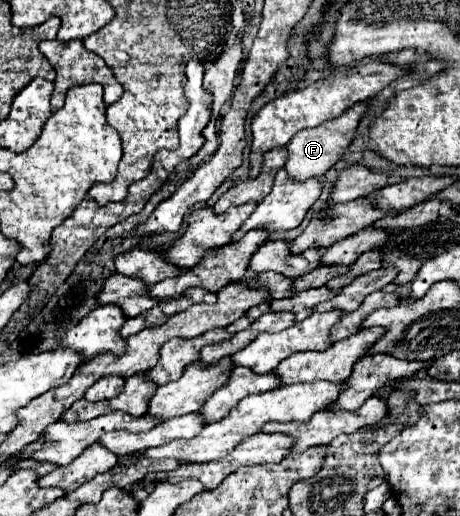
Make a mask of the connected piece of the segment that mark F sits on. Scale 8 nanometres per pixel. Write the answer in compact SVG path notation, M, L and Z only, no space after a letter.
M361 102L361 104L355 104L349 110L345 110L335 120L329 120L329 122L317 126L317 128L307 128L307 130L297 132L293 136L293 140L287 144L289 158L287 158L285 170L289 172L289 176L295 178L295 180L307 180L307 178L313 178L313 176L321 178L343 156L347 146L353 142L355 130L357 130L359 120L365 114L365 110L367 110L367 102Z

